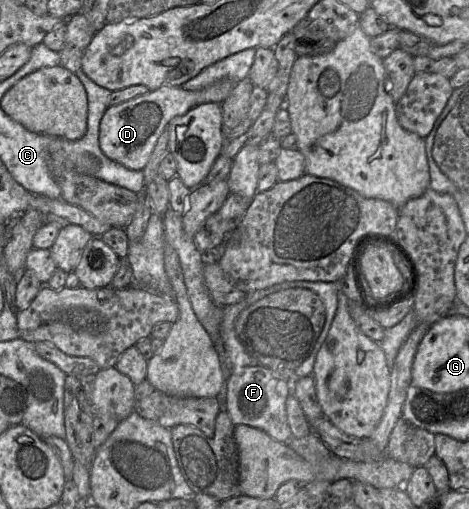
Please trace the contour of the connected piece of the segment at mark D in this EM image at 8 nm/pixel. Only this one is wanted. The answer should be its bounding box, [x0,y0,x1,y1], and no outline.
[100,79,236,171]

